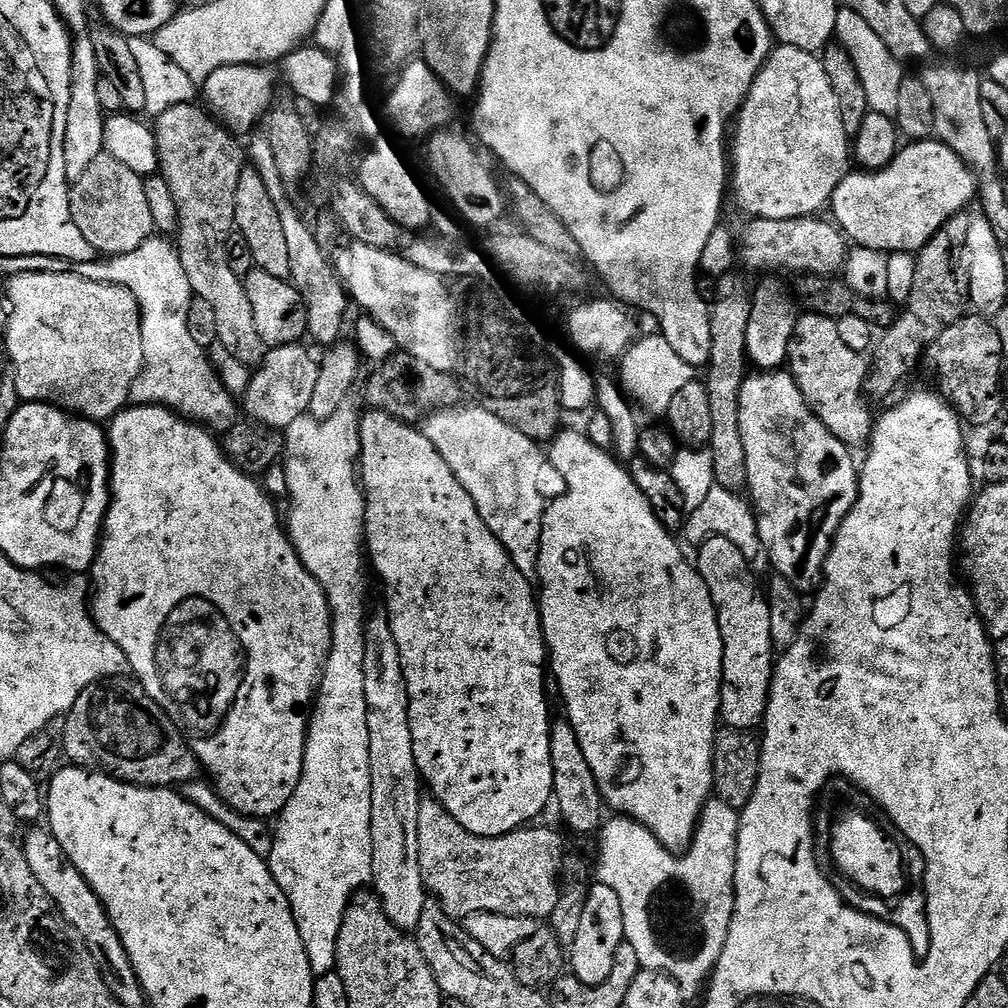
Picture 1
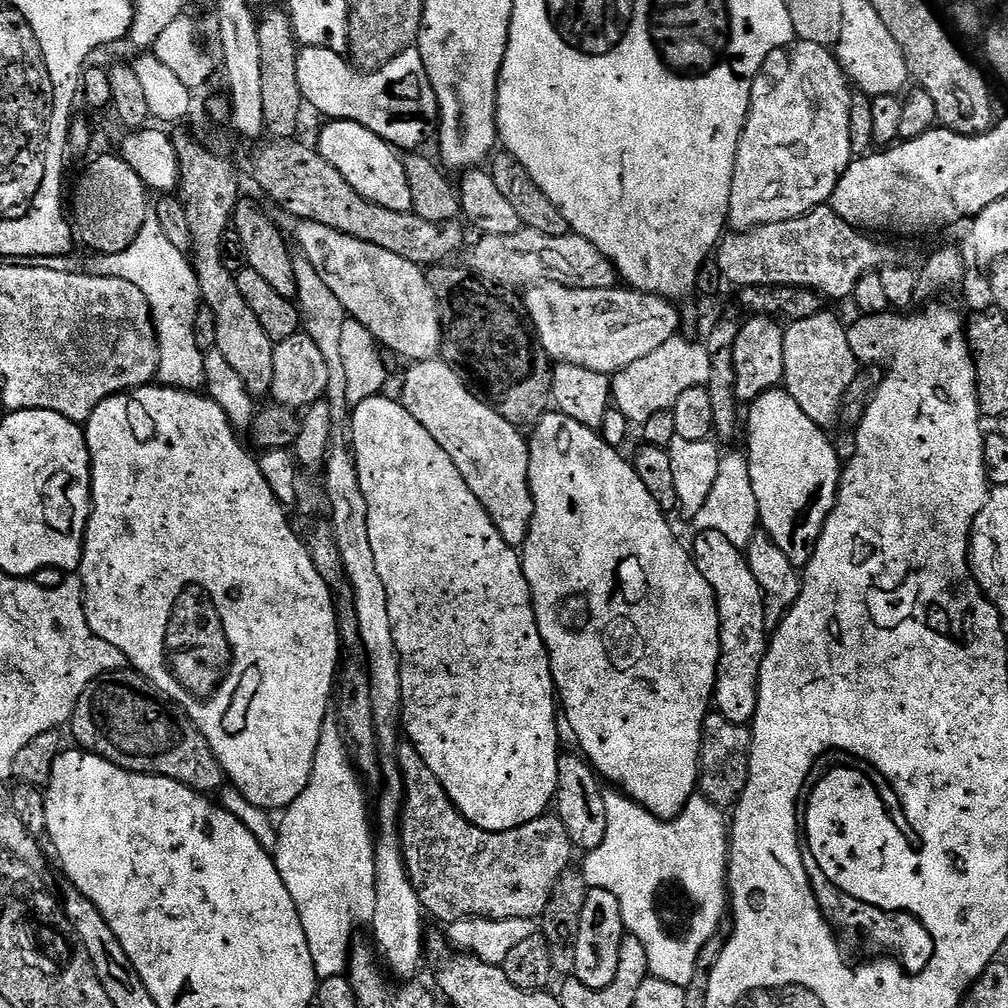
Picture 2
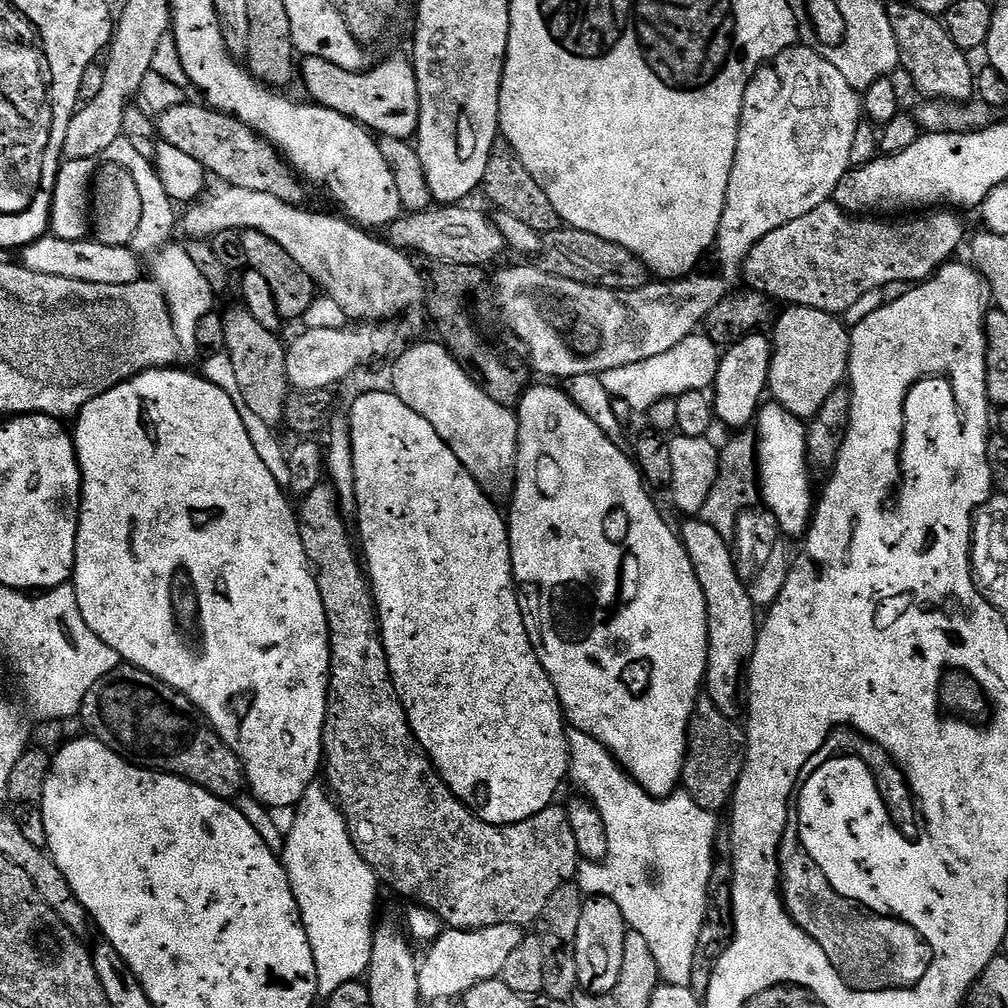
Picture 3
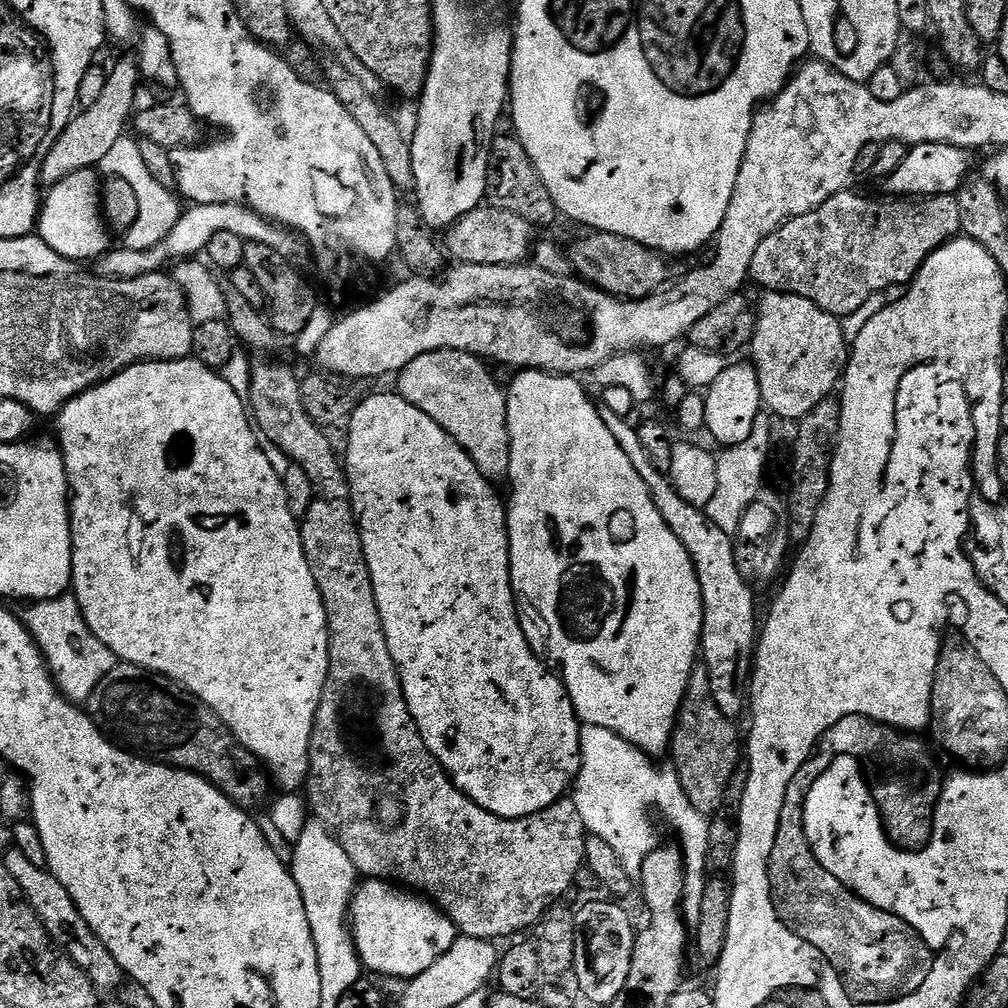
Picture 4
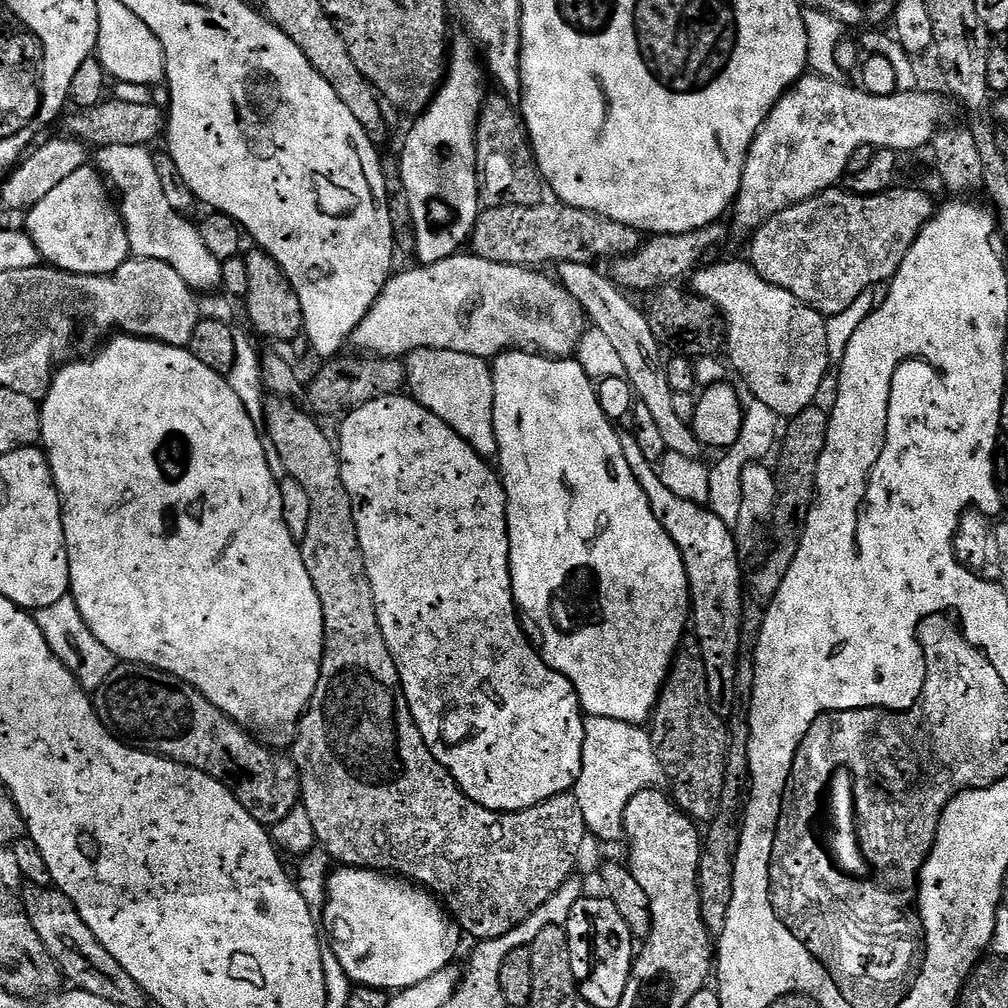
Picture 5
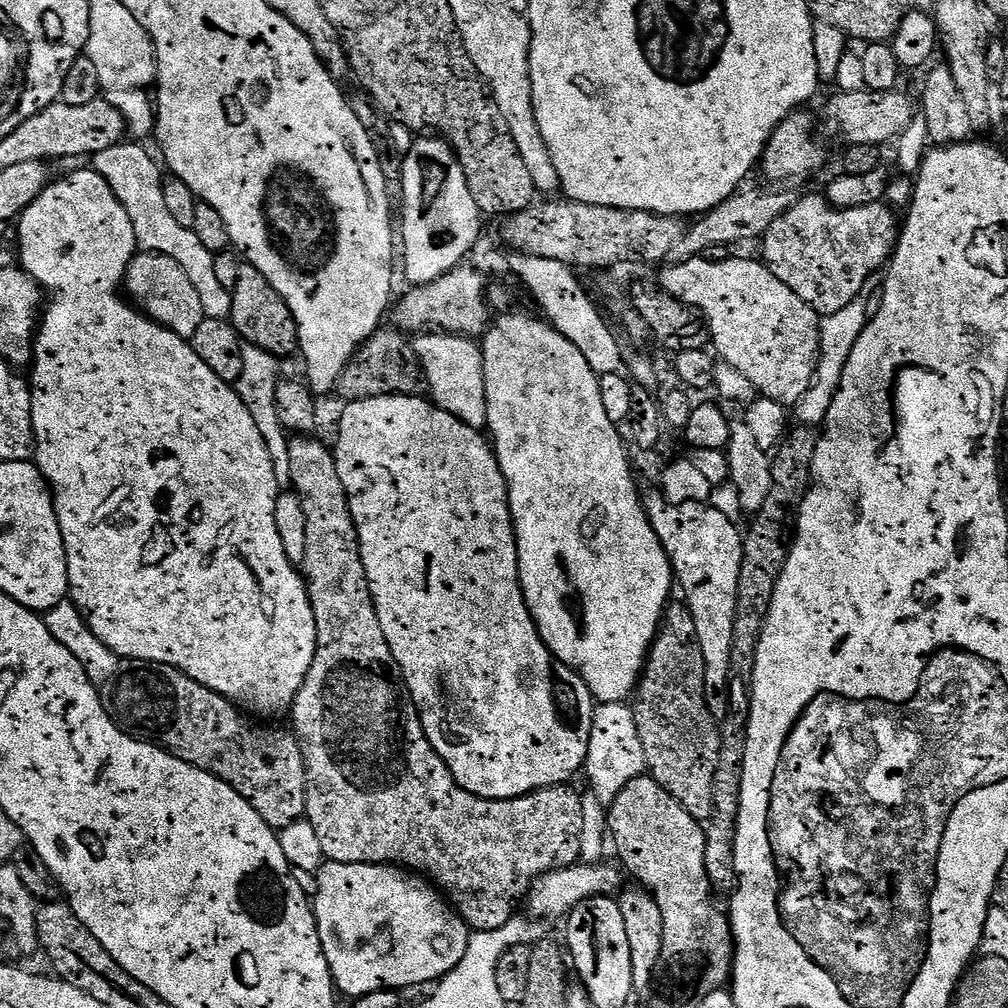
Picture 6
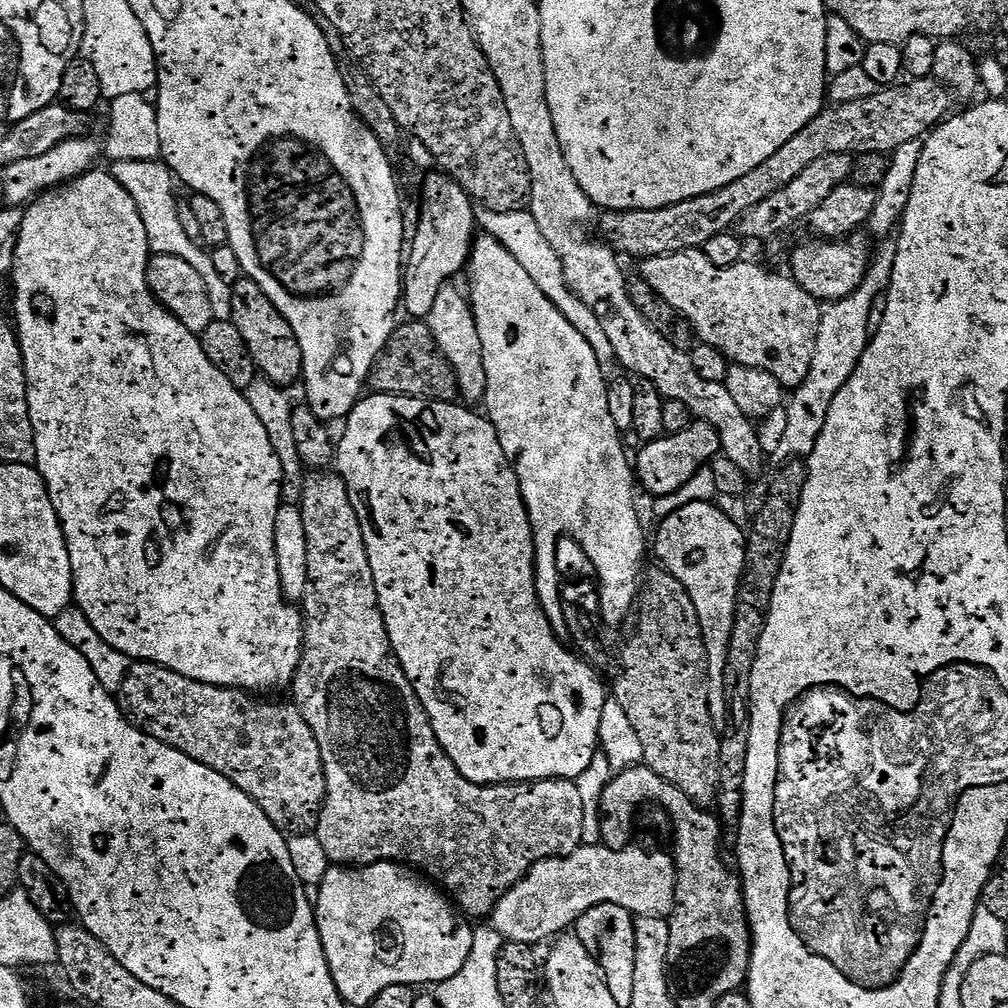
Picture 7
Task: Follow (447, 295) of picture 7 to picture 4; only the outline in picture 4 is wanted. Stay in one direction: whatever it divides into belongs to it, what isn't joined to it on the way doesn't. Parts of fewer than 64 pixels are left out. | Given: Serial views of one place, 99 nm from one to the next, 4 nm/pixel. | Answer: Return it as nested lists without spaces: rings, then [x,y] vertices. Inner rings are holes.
[[[438,350],[414,358],[401,372],[399,395],[434,418],[470,454],[474,466],[493,482],[503,481],[510,470],[508,398],[505,389],[488,373],[489,365],[469,352]]]

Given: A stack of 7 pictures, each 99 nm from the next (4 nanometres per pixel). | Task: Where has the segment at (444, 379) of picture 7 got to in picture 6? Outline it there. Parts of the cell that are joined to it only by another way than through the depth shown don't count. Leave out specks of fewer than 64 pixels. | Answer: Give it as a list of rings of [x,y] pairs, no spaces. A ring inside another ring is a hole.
[[[399,330],[392,332],[377,332],[356,351],[356,355],[346,366],[346,370],[340,375],[338,392],[345,397],[345,401],[365,400],[366,398],[378,398],[379,396],[424,396],[426,392],[426,379],[424,367],[420,364],[418,354],[412,348],[412,340]]]

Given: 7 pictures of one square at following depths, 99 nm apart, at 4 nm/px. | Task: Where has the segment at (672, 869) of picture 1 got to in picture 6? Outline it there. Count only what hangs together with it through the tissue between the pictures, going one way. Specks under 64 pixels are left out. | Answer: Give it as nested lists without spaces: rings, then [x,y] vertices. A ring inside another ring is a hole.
[[[627,703],[600,704],[592,714],[592,729],[590,730],[590,746],[588,747],[588,759],[586,761],[586,773],[588,772],[588,784],[592,787],[593,794],[583,793],[582,800],[582,841],[579,846],[580,860],[584,864],[598,864],[603,861],[604,848],[608,846],[608,818],[605,806],[611,806],[614,798],[634,778],[645,775],[646,765],[644,751],[642,750],[642,738],[638,738],[638,730],[634,722],[634,714]]]

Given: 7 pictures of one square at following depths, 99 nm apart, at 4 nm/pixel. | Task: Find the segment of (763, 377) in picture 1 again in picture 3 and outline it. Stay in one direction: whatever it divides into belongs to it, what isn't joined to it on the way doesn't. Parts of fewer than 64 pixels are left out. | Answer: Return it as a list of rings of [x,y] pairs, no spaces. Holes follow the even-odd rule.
[[[768,402],[763,405],[763,414],[757,415],[754,421],[754,431],[756,433],[756,458],[758,461],[758,492],[762,497],[762,504],[764,500],[763,507],[774,514],[774,518],[778,518],[778,522],[782,526],[784,535],[789,538],[795,538],[795,536],[803,537],[807,533],[811,523],[812,516],[814,513],[814,496],[812,500],[812,476],[808,473],[808,468],[810,469],[810,445],[808,443],[808,430],[805,421],[801,417],[790,414],[786,409],[775,402]]]

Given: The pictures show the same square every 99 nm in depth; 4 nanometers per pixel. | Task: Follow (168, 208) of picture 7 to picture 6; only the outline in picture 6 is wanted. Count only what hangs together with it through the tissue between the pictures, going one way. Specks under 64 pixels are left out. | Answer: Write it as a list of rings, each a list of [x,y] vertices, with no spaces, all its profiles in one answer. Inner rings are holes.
[[[122,142],[110,150],[102,150],[91,157],[91,167],[114,190],[114,194],[123,202],[125,210],[130,214],[130,222],[134,226],[137,245],[144,246],[148,236],[156,236],[160,228],[168,236],[184,236],[186,229],[178,226],[178,221],[170,214],[164,201],[165,177],[160,177],[161,165],[148,157],[148,152],[140,142]]]

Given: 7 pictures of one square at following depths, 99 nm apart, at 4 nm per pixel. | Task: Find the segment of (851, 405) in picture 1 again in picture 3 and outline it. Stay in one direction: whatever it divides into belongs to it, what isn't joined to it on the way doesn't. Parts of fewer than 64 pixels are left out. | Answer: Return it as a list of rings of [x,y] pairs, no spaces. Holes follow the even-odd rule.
[[[788,306],[779,313],[775,321],[776,333],[771,333],[772,366],[768,375],[768,392],[775,403],[783,406],[790,414],[801,418],[814,418],[834,390],[845,383],[848,374],[848,345],[850,332],[839,315],[823,312],[817,308]]]

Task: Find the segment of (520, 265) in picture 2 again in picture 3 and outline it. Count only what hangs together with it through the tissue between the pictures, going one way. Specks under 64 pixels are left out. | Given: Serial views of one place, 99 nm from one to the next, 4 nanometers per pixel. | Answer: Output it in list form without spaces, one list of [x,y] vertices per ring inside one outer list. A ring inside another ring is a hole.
[[[564,226],[547,233],[542,240],[543,256],[542,267],[545,272],[558,278],[566,278],[570,282],[582,282],[595,288],[609,288],[612,292],[629,292],[650,280],[648,267],[634,254],[630,254],[630,250],[614,242],[606,242],[606,238],[579,232],[577,228]]]

